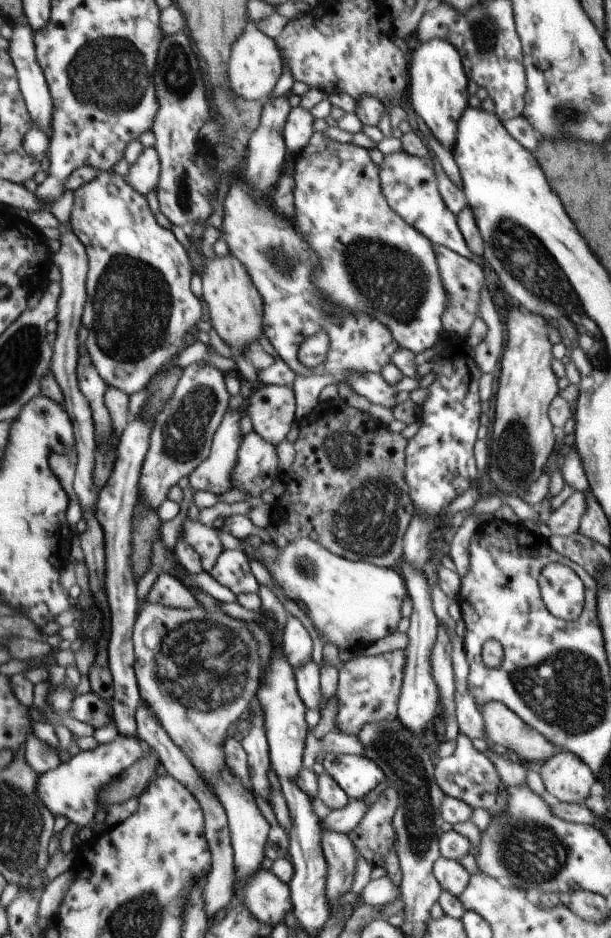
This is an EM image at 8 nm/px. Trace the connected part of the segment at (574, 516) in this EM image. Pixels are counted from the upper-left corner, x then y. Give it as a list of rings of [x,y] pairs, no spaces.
[[[573,492],[561,506],[555,509],[546,525],[551,535],[564,537],[578,530],[579,518],[585,514],[585,494]]]

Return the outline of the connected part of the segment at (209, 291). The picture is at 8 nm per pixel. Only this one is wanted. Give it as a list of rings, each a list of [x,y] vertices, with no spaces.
[[[231,254],[214,260],[206,258],[207,266],[203,282],[203,302],[210,311],[211,325],[233,354],[241,355],[251,346],[257,347],[257,340],[264,334],[265,308],[263,297],[255,286],[246,266]]]

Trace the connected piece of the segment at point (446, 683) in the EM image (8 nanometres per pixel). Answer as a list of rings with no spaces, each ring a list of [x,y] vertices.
[[[438,627],[436,639],[429,651],[430,673],[434,680],[438,700],[443,707],[446,740],[455,740],[458,735],[456,723],[456,704],[454,701],[454,674],[451,662],[452,646],[443,628]]]

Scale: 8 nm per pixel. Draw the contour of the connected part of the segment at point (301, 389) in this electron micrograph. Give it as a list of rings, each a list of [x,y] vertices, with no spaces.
[[[329,373],[312,377],[296,375],[293,390],[296,394],[297,420],[304,419],[315,410],[315,407],[320,402],[319,396],[321,396],[323,388],[332,384],[338,384],[338,378]]]

